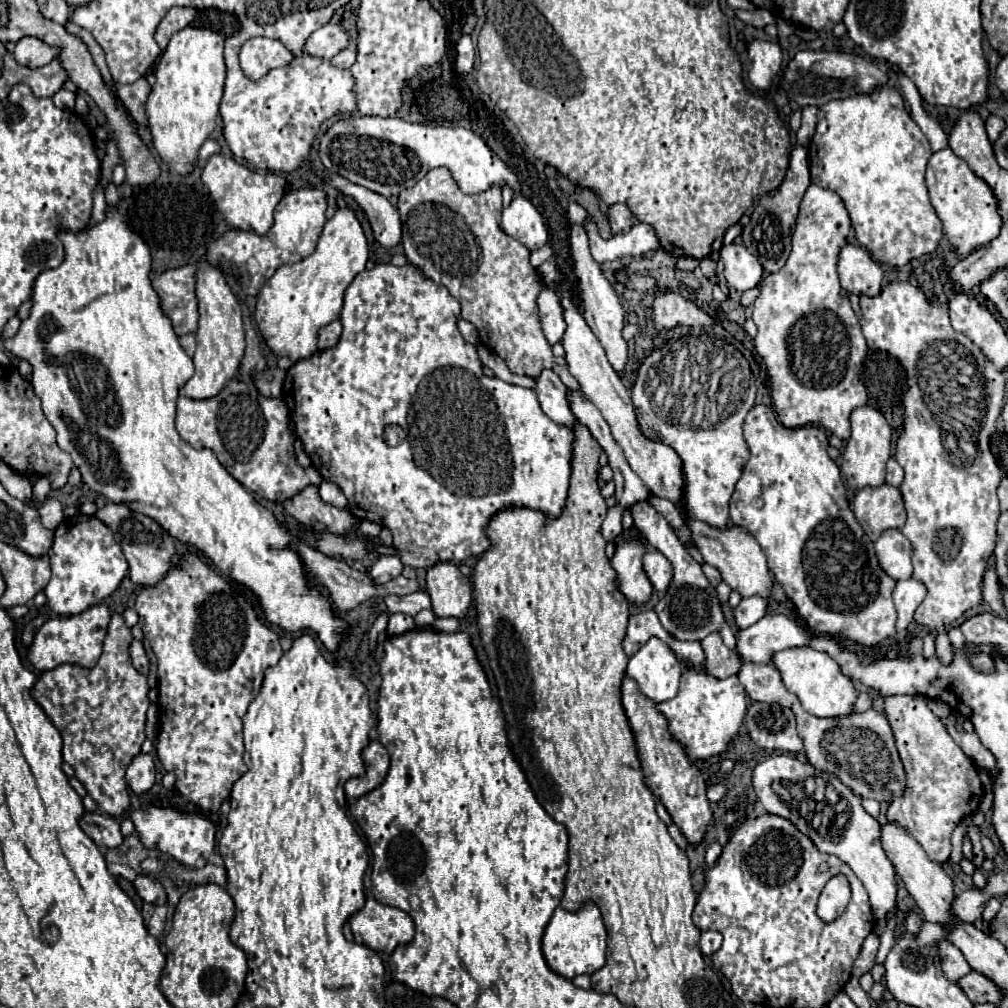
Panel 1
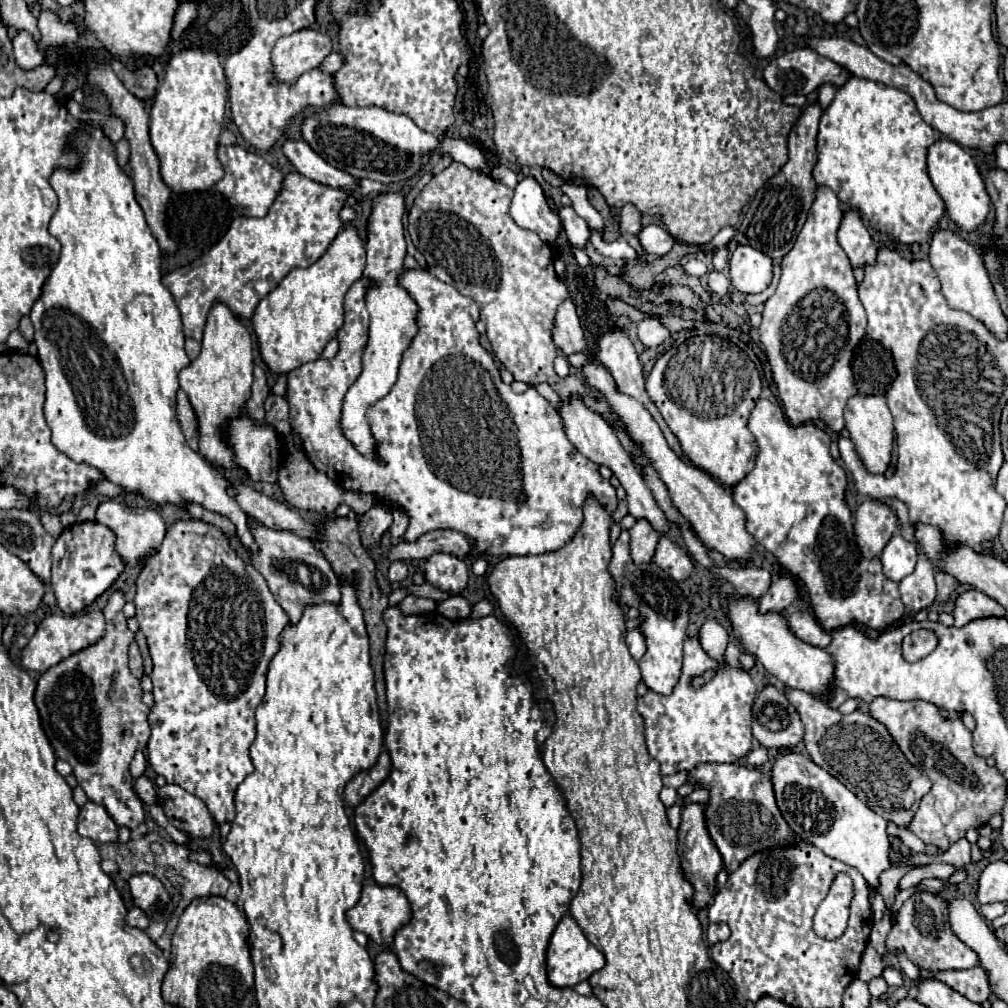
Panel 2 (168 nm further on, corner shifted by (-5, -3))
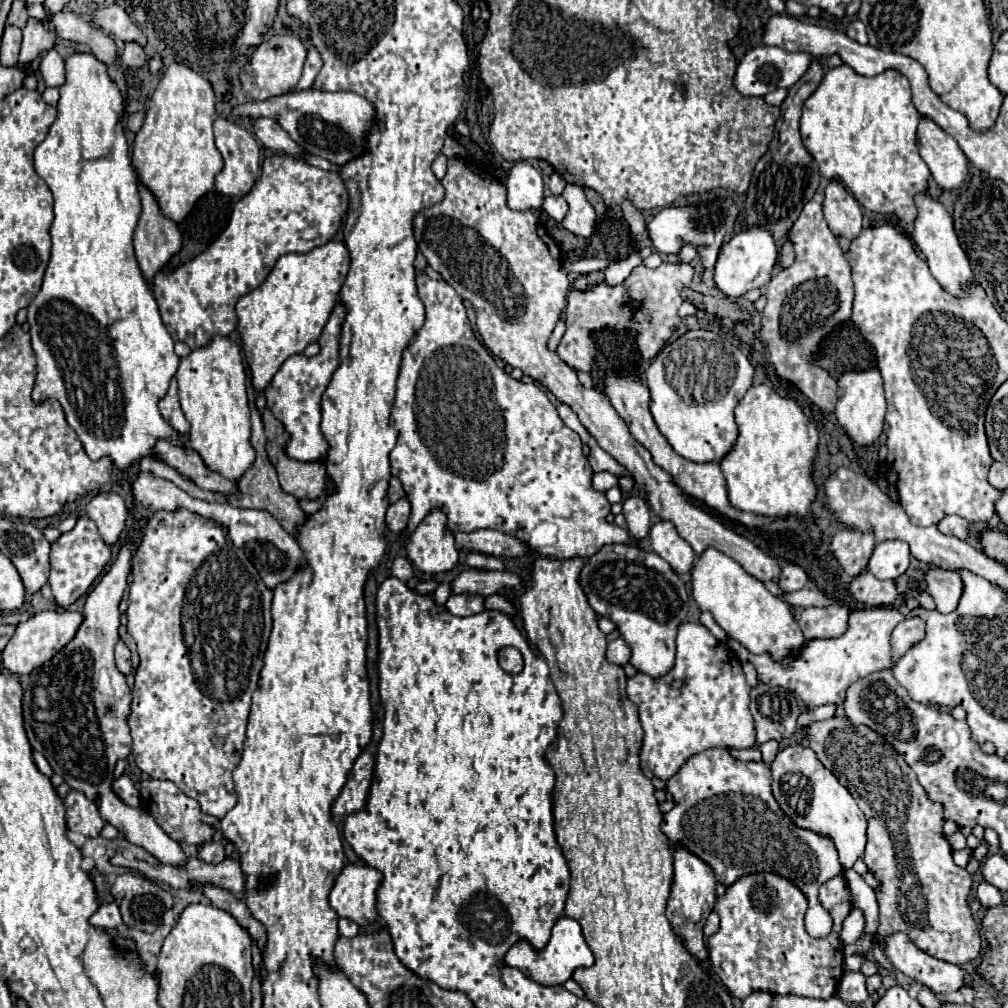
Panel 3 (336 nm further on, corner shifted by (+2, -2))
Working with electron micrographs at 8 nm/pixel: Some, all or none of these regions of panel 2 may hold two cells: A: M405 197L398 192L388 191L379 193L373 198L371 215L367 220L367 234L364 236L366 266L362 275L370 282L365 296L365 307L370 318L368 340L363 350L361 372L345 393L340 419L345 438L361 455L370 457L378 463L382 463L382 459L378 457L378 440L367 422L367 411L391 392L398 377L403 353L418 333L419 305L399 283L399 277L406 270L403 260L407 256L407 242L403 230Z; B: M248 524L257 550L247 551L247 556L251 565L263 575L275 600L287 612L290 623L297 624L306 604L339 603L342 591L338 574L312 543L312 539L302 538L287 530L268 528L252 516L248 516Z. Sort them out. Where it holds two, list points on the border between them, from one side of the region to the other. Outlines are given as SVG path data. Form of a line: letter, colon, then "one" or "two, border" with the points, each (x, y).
A: one
B: one

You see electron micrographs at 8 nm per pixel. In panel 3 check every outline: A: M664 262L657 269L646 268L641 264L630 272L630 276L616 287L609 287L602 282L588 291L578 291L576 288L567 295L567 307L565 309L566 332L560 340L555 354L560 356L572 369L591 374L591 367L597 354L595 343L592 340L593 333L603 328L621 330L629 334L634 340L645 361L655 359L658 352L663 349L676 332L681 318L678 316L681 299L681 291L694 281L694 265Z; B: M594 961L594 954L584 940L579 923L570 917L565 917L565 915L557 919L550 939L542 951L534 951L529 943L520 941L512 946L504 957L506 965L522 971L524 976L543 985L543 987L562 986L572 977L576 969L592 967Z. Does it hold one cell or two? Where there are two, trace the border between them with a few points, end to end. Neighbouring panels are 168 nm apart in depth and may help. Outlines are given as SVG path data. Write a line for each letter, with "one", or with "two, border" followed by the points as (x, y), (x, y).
A: one
B: one

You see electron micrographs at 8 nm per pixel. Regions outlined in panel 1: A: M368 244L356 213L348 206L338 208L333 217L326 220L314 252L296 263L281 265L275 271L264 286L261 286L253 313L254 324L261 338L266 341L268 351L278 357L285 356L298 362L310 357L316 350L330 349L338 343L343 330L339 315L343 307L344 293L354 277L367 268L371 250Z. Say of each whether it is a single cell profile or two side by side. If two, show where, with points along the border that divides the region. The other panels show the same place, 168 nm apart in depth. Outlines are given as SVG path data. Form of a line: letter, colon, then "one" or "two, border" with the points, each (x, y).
A: two, border (338, 319), (331, 320), (317, 332), (317, 349)

